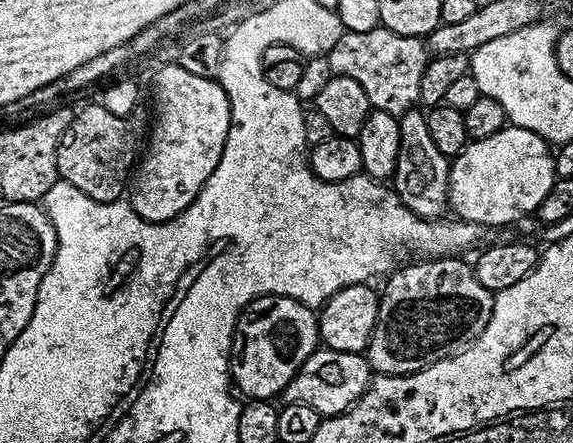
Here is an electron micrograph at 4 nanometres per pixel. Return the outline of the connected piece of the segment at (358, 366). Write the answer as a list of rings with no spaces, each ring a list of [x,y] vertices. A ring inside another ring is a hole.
[[[319,347],[294,372],[294,377],[280,393],[286,403],[297,403],[312,407],[323,418],[345,413],[365,393],[372,380],[372,370],[362,353],[341,353],[335,349]]]

